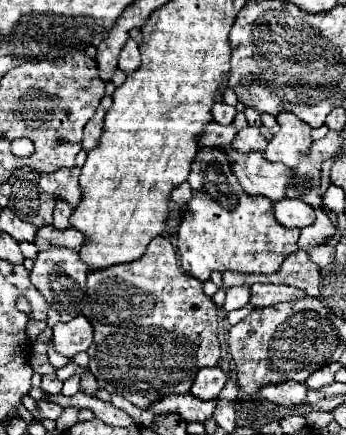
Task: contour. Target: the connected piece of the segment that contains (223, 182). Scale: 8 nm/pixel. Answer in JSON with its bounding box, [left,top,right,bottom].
[178,147,300,281]

